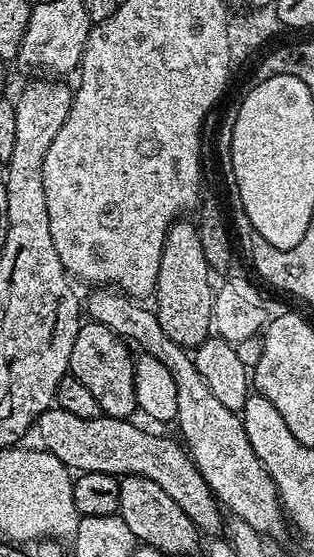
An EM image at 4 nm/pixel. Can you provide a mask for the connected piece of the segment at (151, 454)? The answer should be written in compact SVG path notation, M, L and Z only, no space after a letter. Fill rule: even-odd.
M53 406L38 417L36 432L38 430L38 436L42 439L41 447L60 458L60 462L64 462L75 473L99 472L119 478L148 478L156 482L156 486L160 486L160 490L164 490L164 494L168 494L168 498L172 498L172 502L176 502L176 506L180 506L180 510L184 510L188 518L192 518L203 537L221 537L224 532L224 508L204 482L190 453L177 439L169 440L166 436L145 432L130 423L134 422L103 415L96 418L76 418L76 414L68 414L68 410Z

